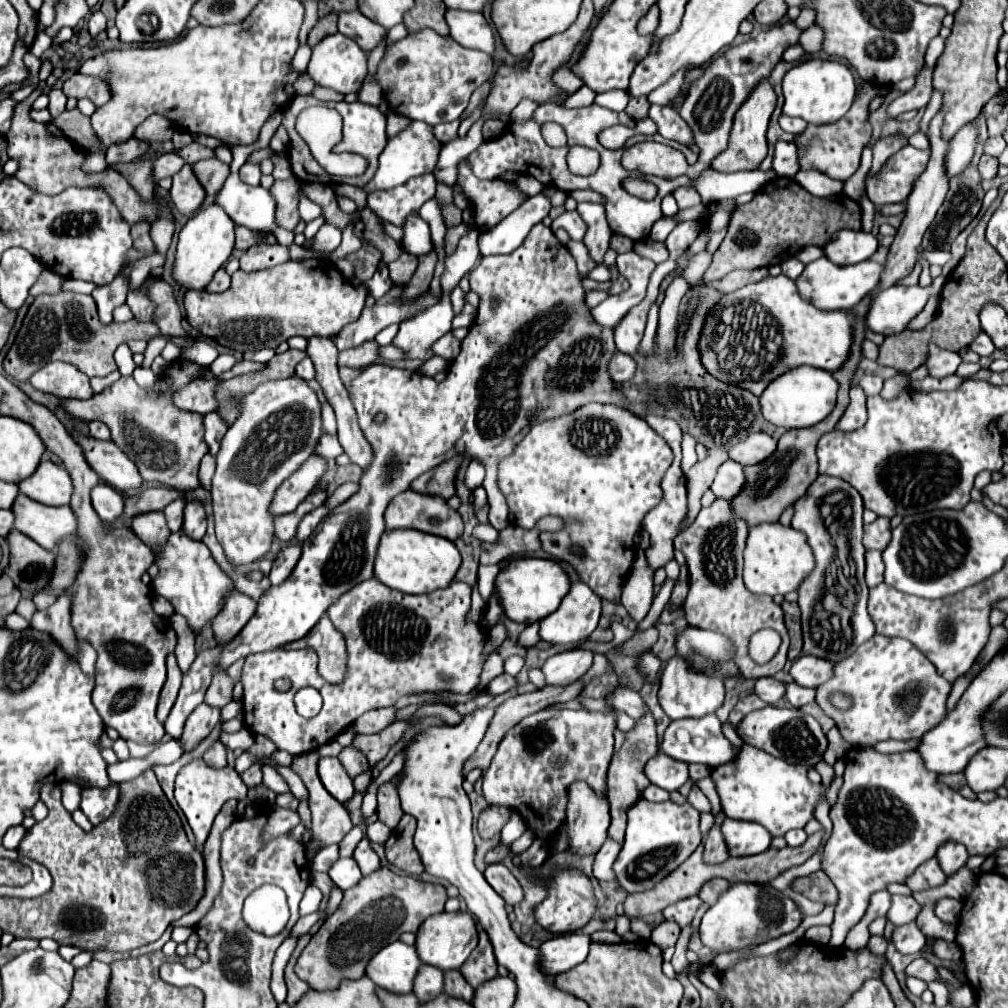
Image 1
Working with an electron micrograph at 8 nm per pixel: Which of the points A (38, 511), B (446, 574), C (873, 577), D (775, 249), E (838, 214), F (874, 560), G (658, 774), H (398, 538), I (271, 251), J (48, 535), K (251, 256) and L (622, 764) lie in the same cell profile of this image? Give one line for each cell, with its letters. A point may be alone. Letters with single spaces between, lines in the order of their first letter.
A J
B H
C F
D E
G
I K
L

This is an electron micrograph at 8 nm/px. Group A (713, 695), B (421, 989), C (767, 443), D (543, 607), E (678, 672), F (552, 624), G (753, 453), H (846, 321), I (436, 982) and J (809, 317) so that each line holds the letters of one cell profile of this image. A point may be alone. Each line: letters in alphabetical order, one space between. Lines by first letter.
A E
B I
C G
D
F
H J

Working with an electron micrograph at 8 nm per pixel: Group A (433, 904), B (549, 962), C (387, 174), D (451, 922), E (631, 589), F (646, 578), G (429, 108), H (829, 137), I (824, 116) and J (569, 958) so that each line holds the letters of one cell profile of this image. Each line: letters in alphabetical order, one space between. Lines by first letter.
A
B J
C
D
E F
G
H
I

